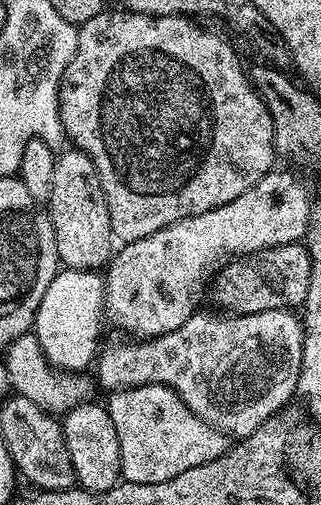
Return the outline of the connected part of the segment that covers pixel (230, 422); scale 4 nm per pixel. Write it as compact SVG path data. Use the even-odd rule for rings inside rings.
M288 308L259 311L258 313L234 313L226 315L221 311L213 313L194 312L175 331L167 331L158 337L148 339L121 339L113 341L98 352L95 358L95 381L105 391L130 389L139 385L165 385L174 389L183 403L196 417L215 427L220 433L233 439L251 435L267 418L294 400L301 364L305 327L300 316Z

